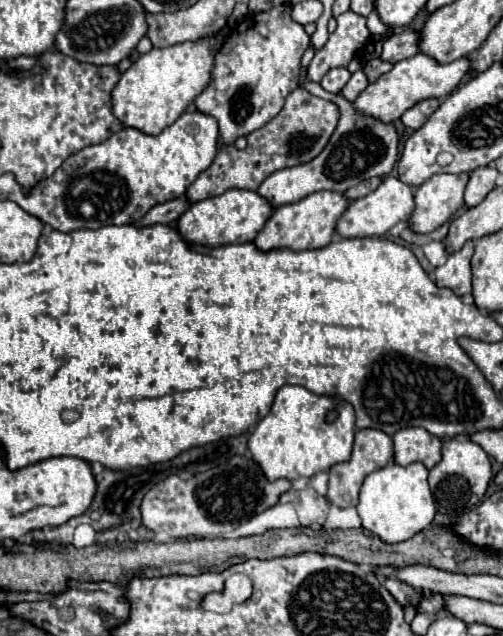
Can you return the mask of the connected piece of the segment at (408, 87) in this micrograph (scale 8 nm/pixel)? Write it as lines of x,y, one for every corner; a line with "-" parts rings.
416,54
412,58
396,62
388,74
382,74
374,84
368,84
368,88
358,96
354,106
360,112
378,116
380,120
386,120
386,122
394,122
420,100
448,96
466,78
468,68
470,68
470,60
466,56
450,64
440,64
428,54

